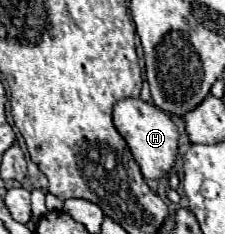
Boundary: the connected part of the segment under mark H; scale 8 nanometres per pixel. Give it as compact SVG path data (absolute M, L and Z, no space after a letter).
M127 97L127 99L121 99L115 103L113 123L115 123L115 129L119 131L119 135L127 141L131 155L137 161L137 165L141 167L141 173L145 179L161 179L171 171L175 157L177 157L179 131L165 111L161 111L159 107L155 107L153 103L147 103L143 99Z

